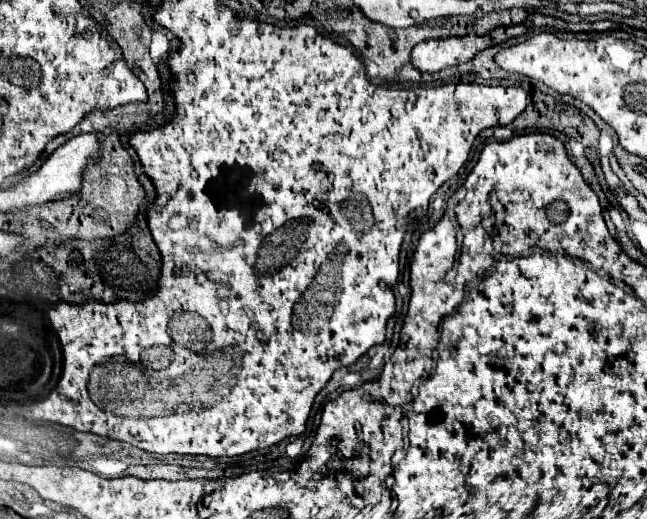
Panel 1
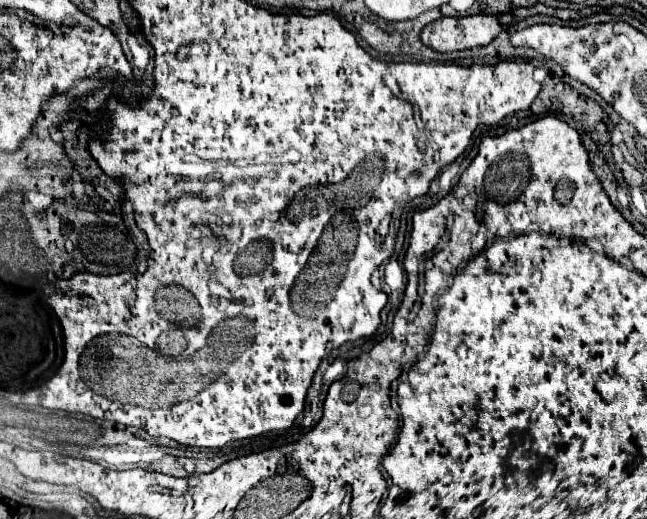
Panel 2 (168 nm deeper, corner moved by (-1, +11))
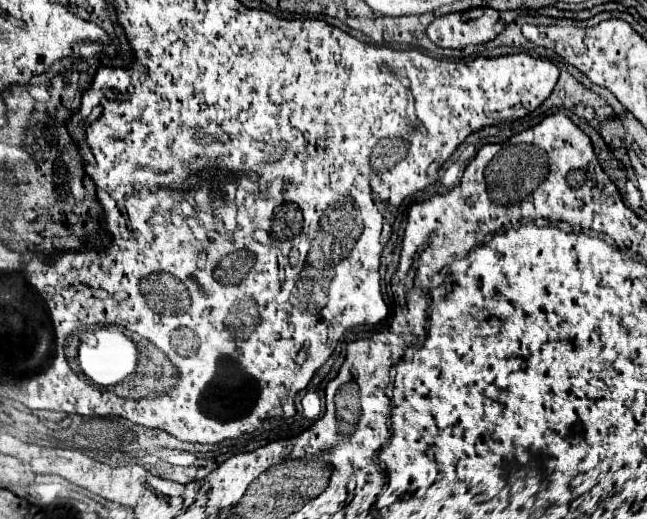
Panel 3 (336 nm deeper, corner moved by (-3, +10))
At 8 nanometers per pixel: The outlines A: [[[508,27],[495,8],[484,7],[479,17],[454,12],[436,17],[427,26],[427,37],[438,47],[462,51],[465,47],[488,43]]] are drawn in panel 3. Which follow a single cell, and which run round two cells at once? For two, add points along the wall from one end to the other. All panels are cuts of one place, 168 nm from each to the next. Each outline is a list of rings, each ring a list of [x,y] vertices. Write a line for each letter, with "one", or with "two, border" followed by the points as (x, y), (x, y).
A: one

